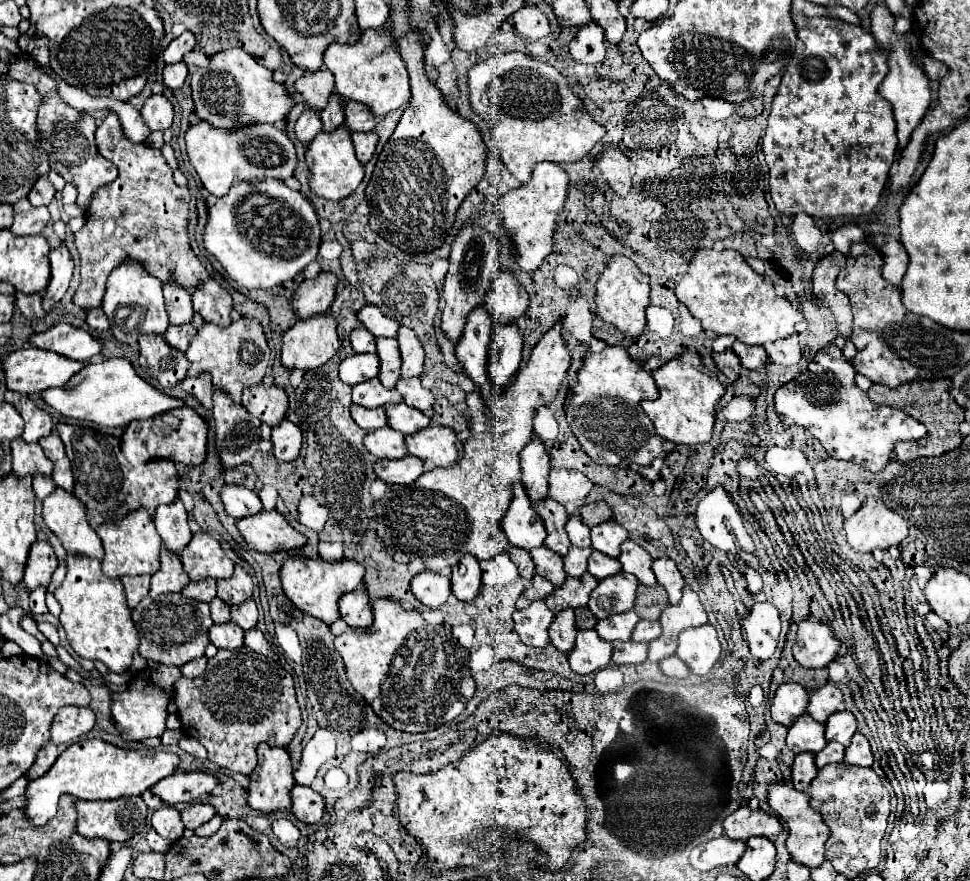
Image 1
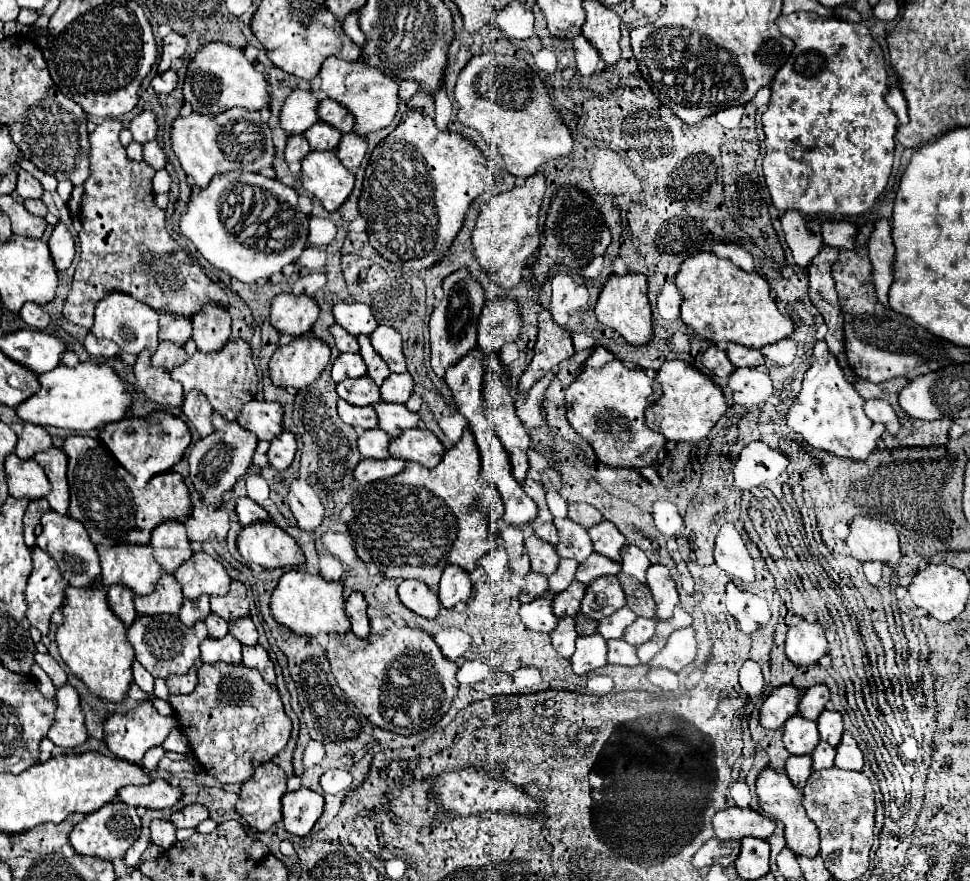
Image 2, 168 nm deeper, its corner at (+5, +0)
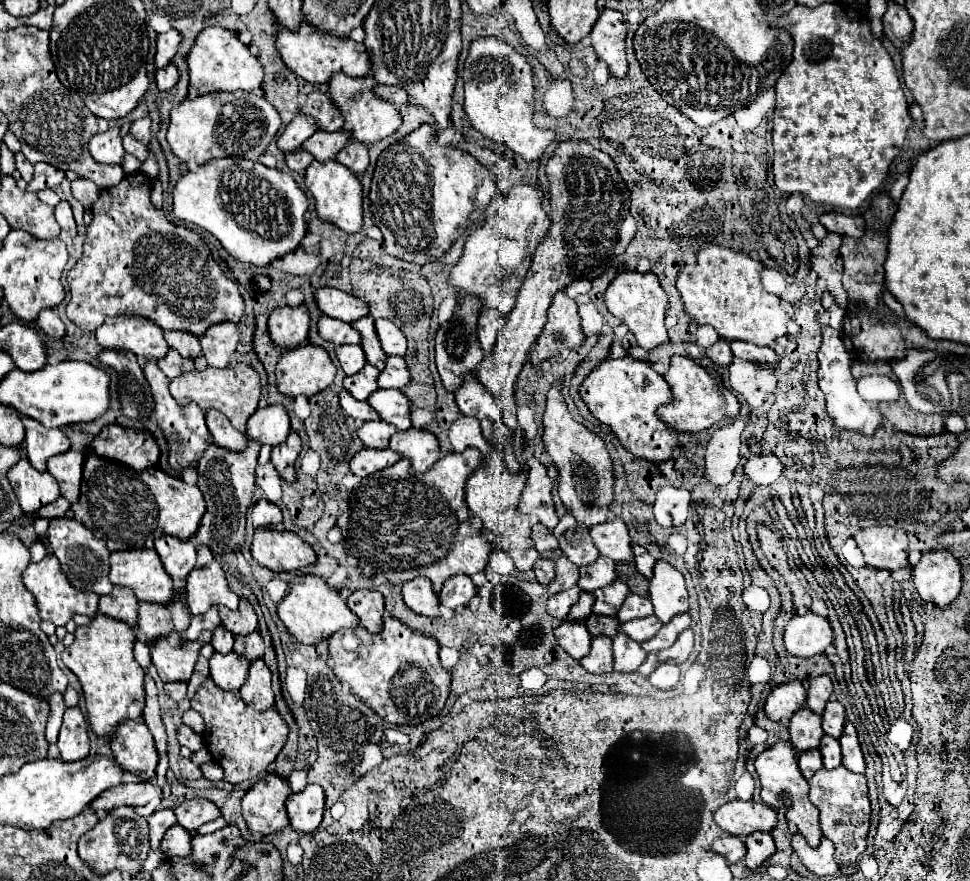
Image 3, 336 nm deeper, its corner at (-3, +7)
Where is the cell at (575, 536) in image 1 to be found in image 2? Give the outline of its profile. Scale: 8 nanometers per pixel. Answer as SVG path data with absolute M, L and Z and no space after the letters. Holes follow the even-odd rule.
M568 517L566 519L554 519L554 525L558 527L558 535L560 535L560 543L556 545L556 553L560 557L570 557L576 561L588 559L588 555L594 549L592 549L592 543L590 543L586 529L576 525Z

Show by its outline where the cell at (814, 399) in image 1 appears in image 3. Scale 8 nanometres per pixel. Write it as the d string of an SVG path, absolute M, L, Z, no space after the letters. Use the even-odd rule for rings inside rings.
M830 326L822 328L822 346L818 352L818 360L820 360L818 384L826 396L826 410L834 418L834 424L838 428L860 430L862 434L872 436L874 430L882 424L882 414L880 414L876 402L866 402L856 392L856 380L852 378L852 372L850 372L850 354L846 352L846 348L842 344L840 330L834 330Z

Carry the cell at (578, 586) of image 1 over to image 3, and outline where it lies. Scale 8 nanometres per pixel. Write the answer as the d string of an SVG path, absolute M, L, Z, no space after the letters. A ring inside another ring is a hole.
M580 592L578 604L574 604L574 608L570 608L570 612L568 612L568 620L584 622L586 616L592 614L592 604L594 604L594 596L590 592Z

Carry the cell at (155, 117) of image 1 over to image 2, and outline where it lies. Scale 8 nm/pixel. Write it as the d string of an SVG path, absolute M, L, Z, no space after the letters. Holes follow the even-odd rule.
M142 111L140 115L136 115L130 121L130 131L134 135L134 141L138 143L148 143L152 139L156 139L158 135L158 123L156 123L156 115L152 111Z

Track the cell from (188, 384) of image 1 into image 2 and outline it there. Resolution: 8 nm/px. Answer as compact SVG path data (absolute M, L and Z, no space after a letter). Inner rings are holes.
M188 391L184 393L184 401L182 401L182 411L186 413L186 417L194 423L194 427L198 429L200 437L206 437L210 435L212 429L212 423L210 423L210 413L212 413L212 407L210 407L210 401L206 399L206 395L202 395L200 391Z

